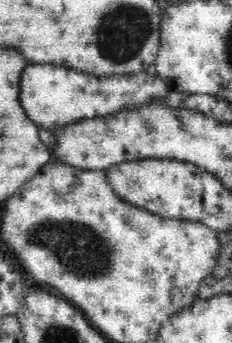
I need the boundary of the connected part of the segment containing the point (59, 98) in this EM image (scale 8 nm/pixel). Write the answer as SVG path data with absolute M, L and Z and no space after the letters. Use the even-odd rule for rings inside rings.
M28 63L19 79L20 102L27 117L52 132L84 118L103 118L117 110L143 106L153 98L167 96L169 91L163 79L145 71L97 76L55 64Z

